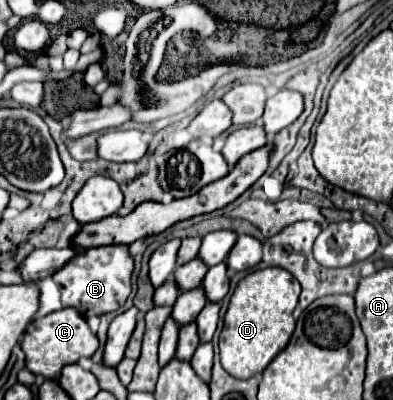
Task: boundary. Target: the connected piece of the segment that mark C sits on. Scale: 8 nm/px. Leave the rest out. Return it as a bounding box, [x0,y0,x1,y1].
[21,308,99,380]

